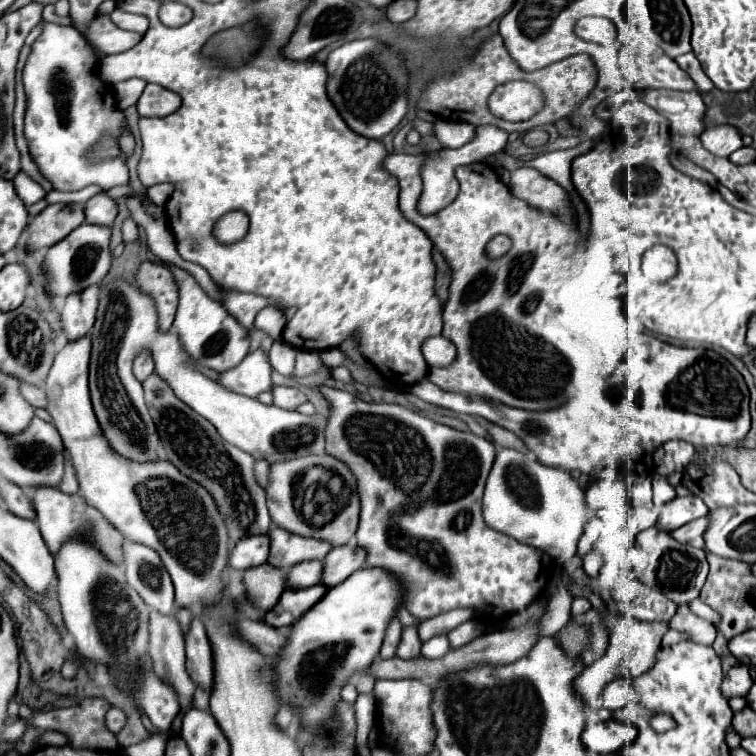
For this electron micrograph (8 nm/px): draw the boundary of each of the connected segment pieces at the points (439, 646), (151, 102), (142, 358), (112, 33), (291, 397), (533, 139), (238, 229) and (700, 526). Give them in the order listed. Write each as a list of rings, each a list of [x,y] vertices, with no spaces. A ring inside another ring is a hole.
[[[444,634],[434,636],[434,638],[430,638],[428,642],[422,644],[422,656],[426,656],[426,658],[440,658],[442,650],[450,650],[448,638]]]
[[[148,84],[146,90],[142,92],[136,108],[138,108],[140,116],[162,118],[180,108],[180,96],[158,84]]]
[[[142,350],[142,352],[136,356],[136,360],[134,360],[134,376],[136,376],[140,382],[144,382],[152,372],[154,372],[154,360],[152,360],[152,356],[150,356],[148,350]]]
[[[96,16],[96,20],[90,24],[88,40],[106,54],[118,54],[134,48],[142,36],[138,32],[120,30],[108,16]]]
[[[278,386],[278,388],[272,388],[272,394],[274,394],[274,406],[284,410],[296,410],[300,404],[306,402],[304,392],[298,388]]]
[[[534,129],[527,132],[523,137],[523,142],[529,147],[538,147],[548,142],[549,136],[546,132]]]
[[[232,210],[224,214],[216,224],[214,224],[214,238],[222,244],[234,244],[242,240],[248,232],[248,216],[244,212]]]
[[[698,518],[694,522],[688,522],[680,528],[676,528],[670,534],[672,534],[674,540],[678,540],[682,544],[688,544],[688,546],[694,546],[694,548],[704,548],[702,546],[702,534],[704,534],[706,526],[708,526],[708,518]]]

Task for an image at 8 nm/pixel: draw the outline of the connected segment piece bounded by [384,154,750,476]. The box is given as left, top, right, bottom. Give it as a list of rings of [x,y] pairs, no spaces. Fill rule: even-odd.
[[[390,154],[384,160],[384,168],[400,180],[402,214],[430,236],[434,246],[446,256],[454,270],[450,298],[444,306],[442,334],[446,338],[434,336],[424,342],[424,359],[427,362],[440,359],[437,357],[439,354],[446,354],[446,363],[450,363],[450,366],[430,368],[430,374],[426,376],[428,380],[410,386],[412,394],[428,404],[442,406],[452,412],[482,416],[494,424],[500,424],[502,428],[514,432],[538,458],[538,462],[562,468],[566,472],[580,470],[582,474],[590,476],[598,476],[600,470],[608,466],[620,466],[624,462],[642,464],[644,472],[648,470],[648,456],[652,456],[660,444],[674,438],[686,440],[698,448],[714,444],[736,444],[746,436],[750,430],[750,392],[742,374],[726,358],[708,348],[682,348],[662,342],[654,336],[648,336],[648,340],[641,346],[639,324],[642,322],[638,314],[624,313],[627,312],[627,305],[625,303],[623,310],[623,299],[616,296],[616,291],[590,289],[600,284],[603,275],[614,272],[616,256],[606,240],[597,236],[596,247],[593,247],[591,253],[586,253],[588,240],[580,234],[574,216],[564,218],[558,212],[550,214],[528,206],[524,200],[510,194],[508,186],[486,162],[458,166],[456,178],[460,182],[460,192],[456,200],[442,208],[442,212],[422,216],[416,210],[416,204],[422,192],[420,170],[424,162],[424,154]],[[498,234],[508,236],[512,240],[512,248],[508,254],[492,260],[486,254],[486,244]],[[610,297],[616,297],[616,309],[607,309],[605,300]]]

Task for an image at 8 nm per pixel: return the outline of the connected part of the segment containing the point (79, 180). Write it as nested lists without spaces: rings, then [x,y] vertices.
[[[44,24],[44,32],[40,38],[32,44],[32,54],[24,66],[24,88],[28,98],[28,110],[26,110],[26,124],[24,124],[24,136],[30,148],[30,156],[34,158],[40,174],[52,184],[54,190],[60,192],[74,192],[82,190],[84,186],[96,184],[102,190],[110,190],[114,186],[126,186],[128,184],[128,168],[122,158],[104,160],[104,162],[90,162],[84,158],[84,152],[98,142],[98,138],[104,132],[120,132],[118,126],[124,122],[124,114],[116,106],[114,88],[112,84],[102,82],[94,72],[94,52],[88,48],[82,34],[78,34],[72,26],[60,26],[60,24]]]

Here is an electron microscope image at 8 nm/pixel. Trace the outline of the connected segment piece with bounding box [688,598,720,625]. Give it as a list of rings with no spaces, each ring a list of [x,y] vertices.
[[[696,598],[689,602],[688,607],[694,614],[710,621],[714,625],[720,622],[720,615],[716,611],[712,610],[708,605],[700,601],[700,598]]]

